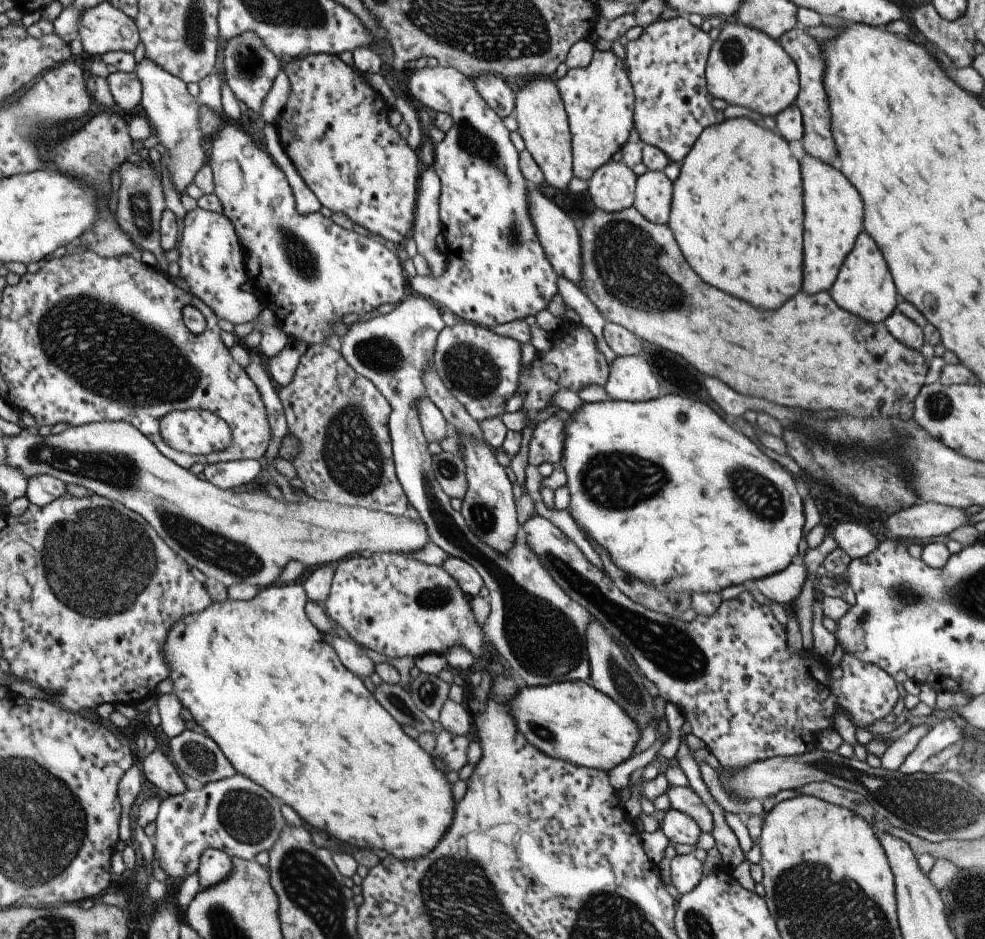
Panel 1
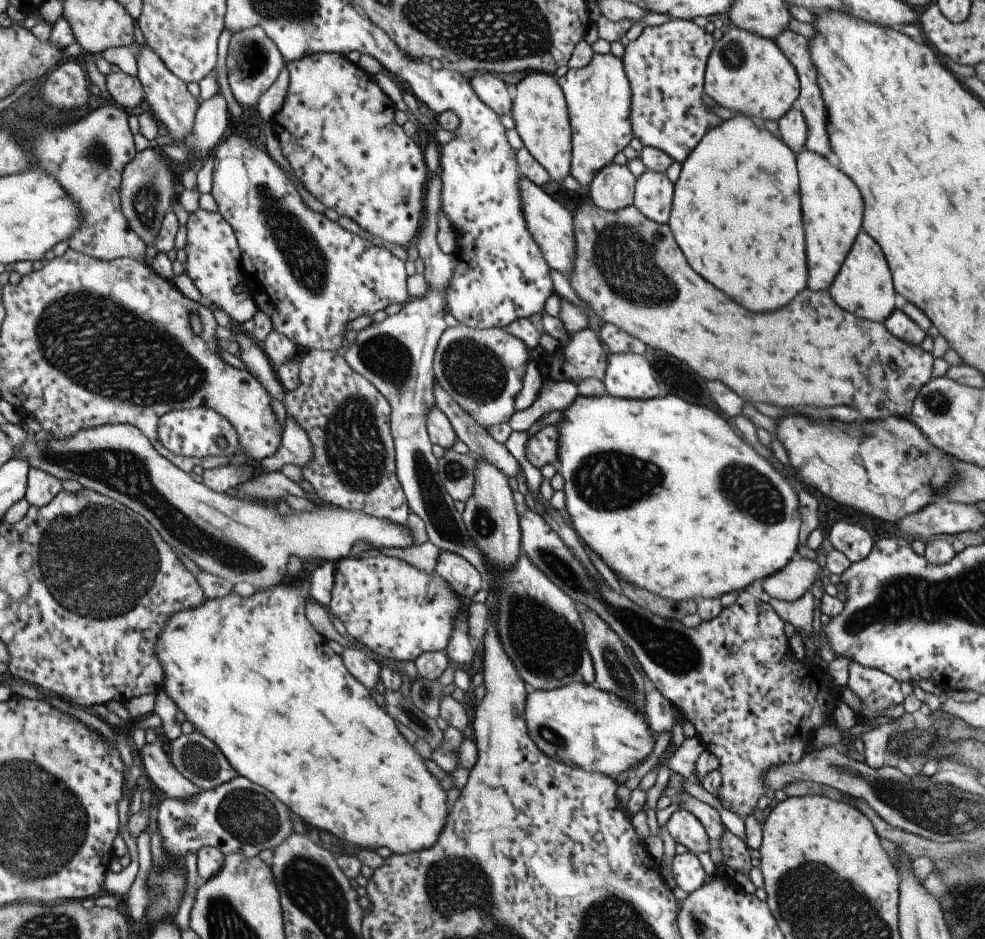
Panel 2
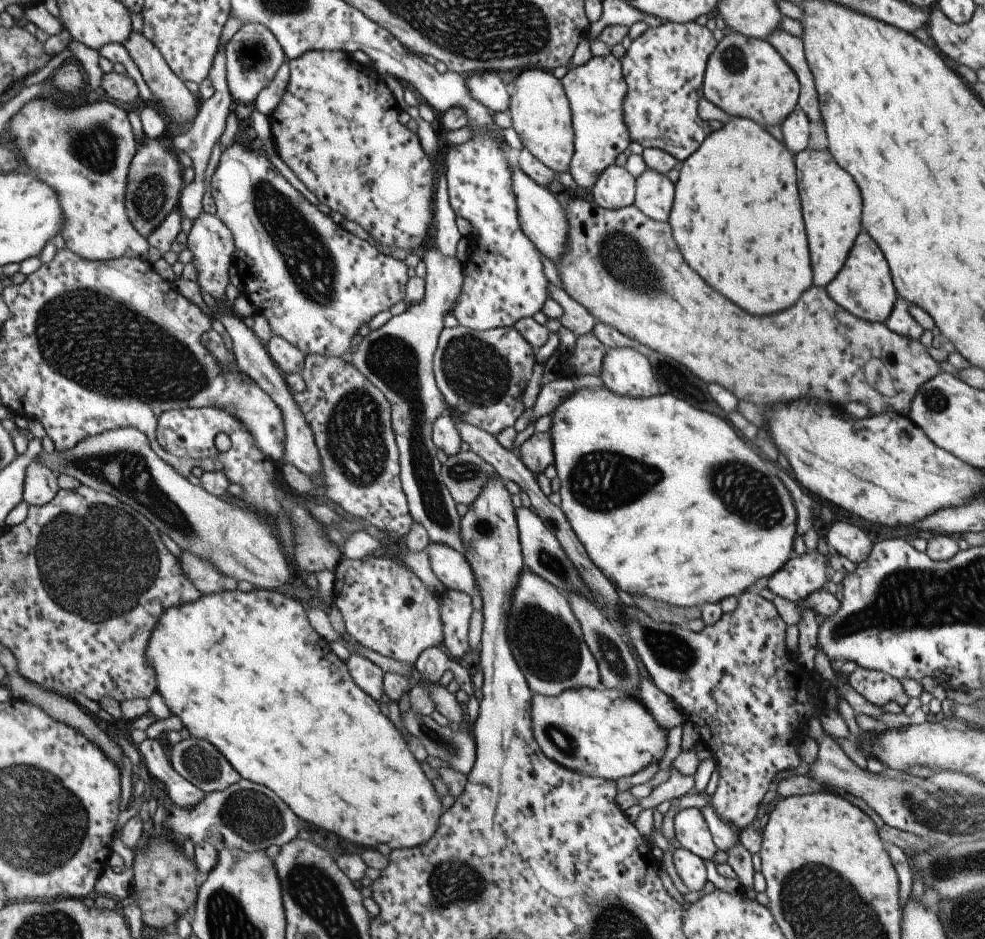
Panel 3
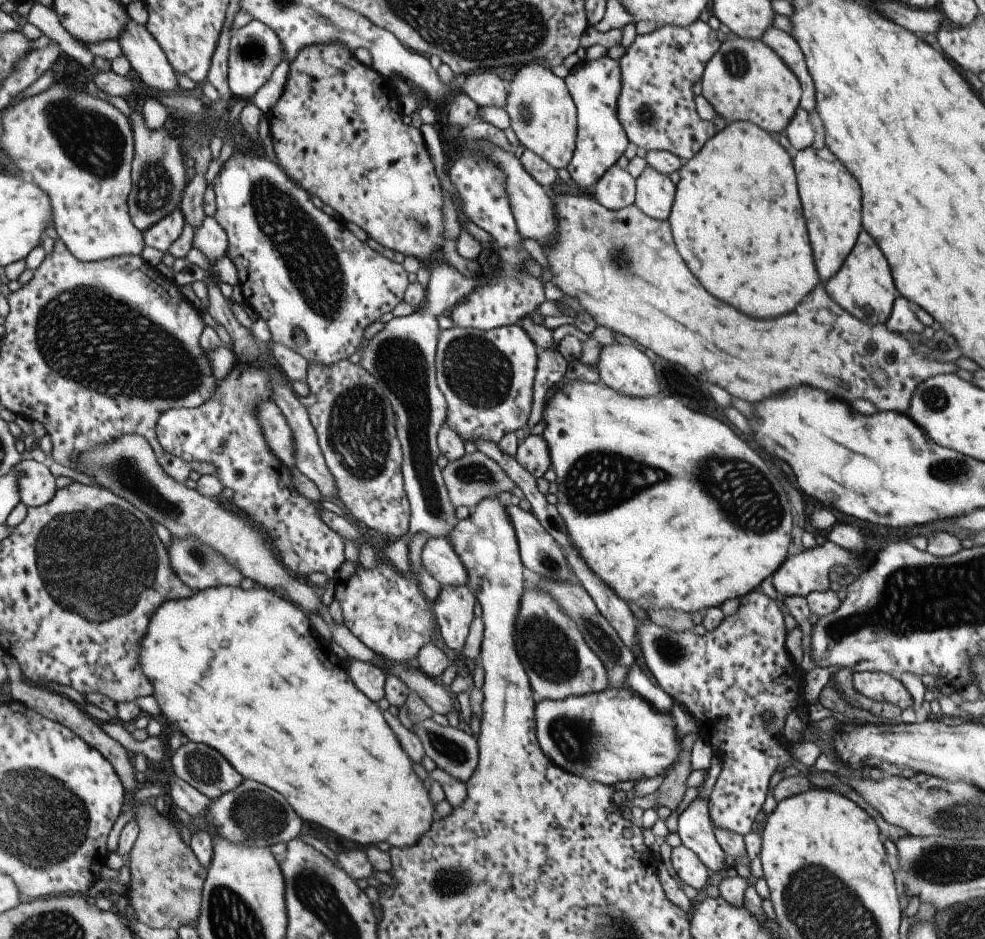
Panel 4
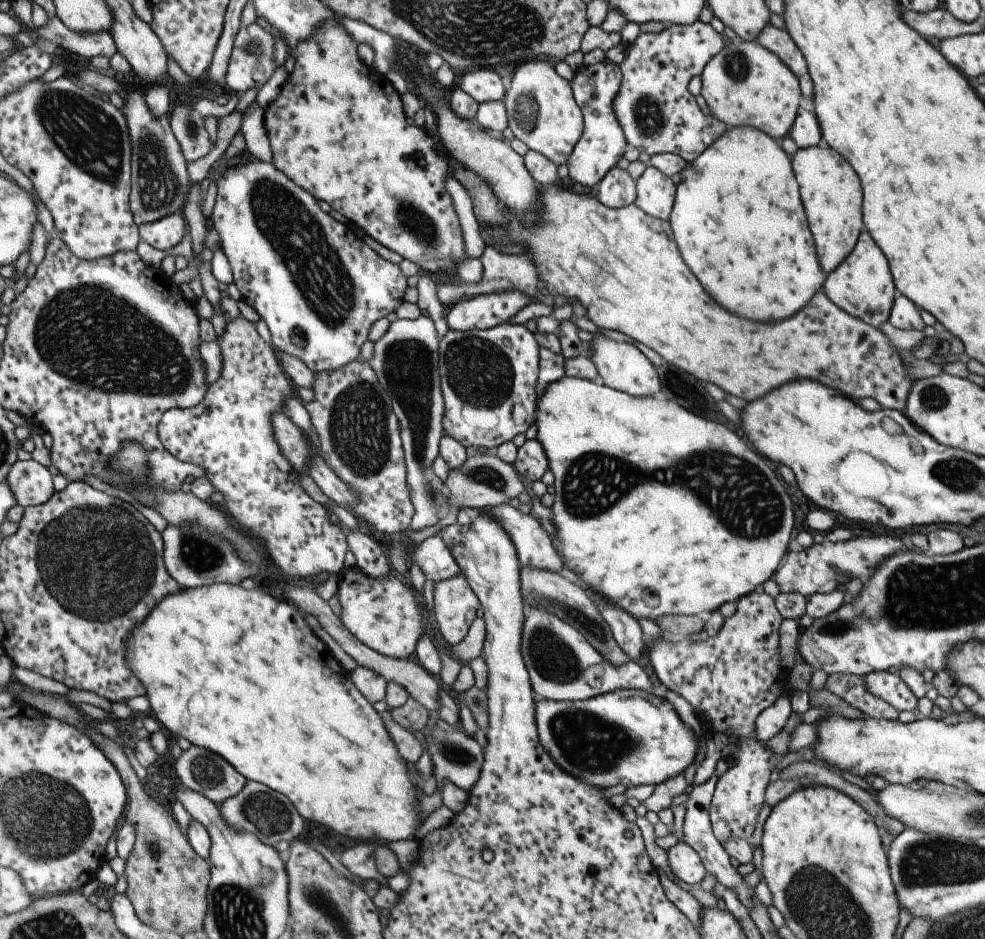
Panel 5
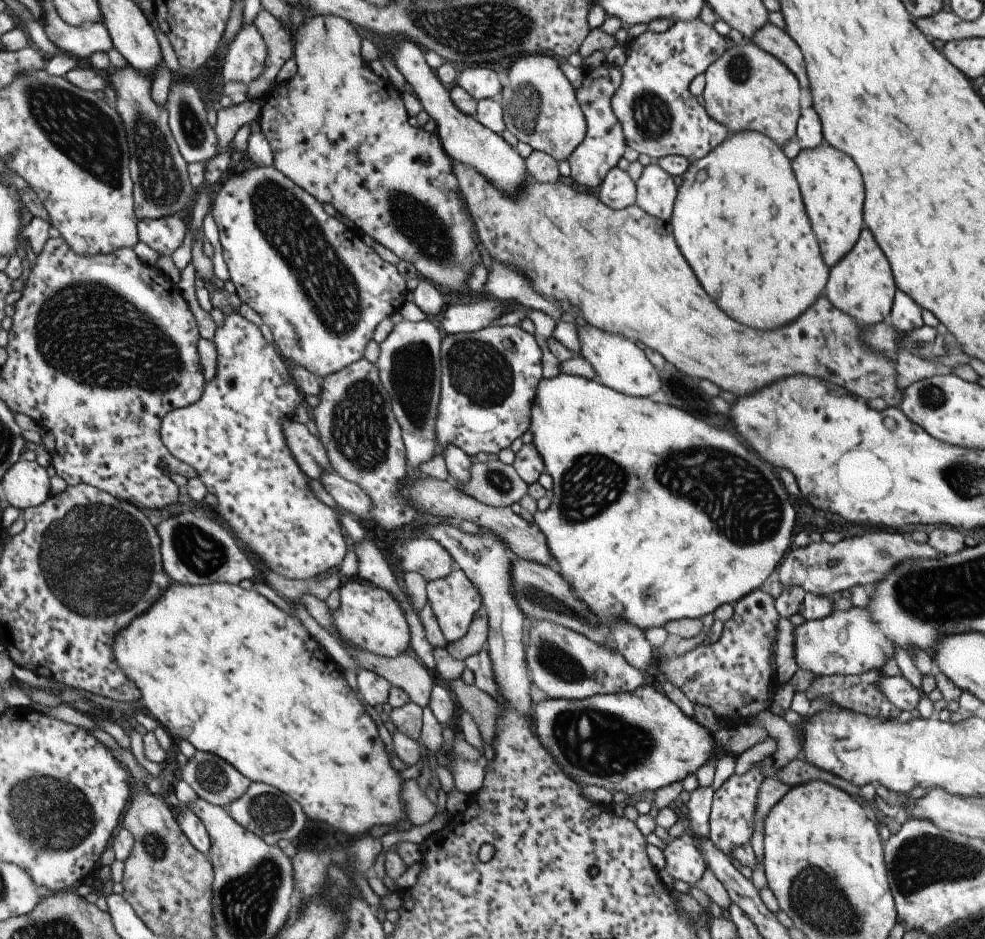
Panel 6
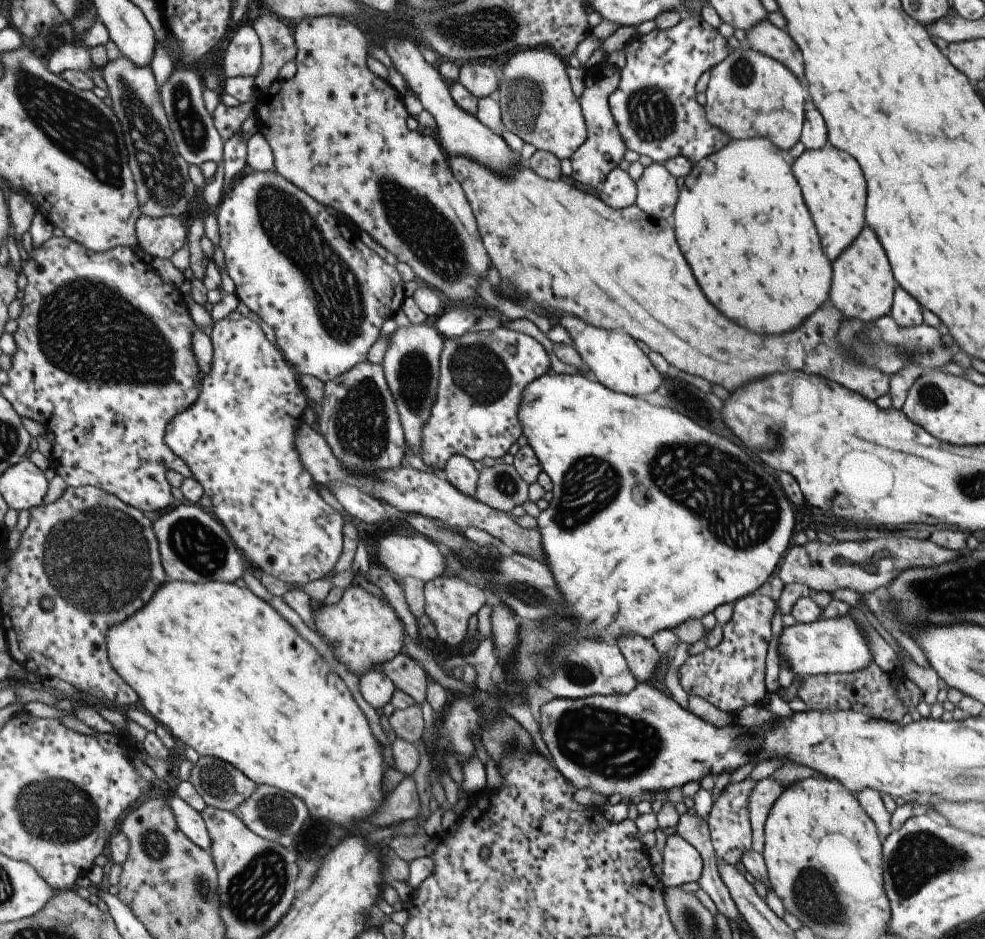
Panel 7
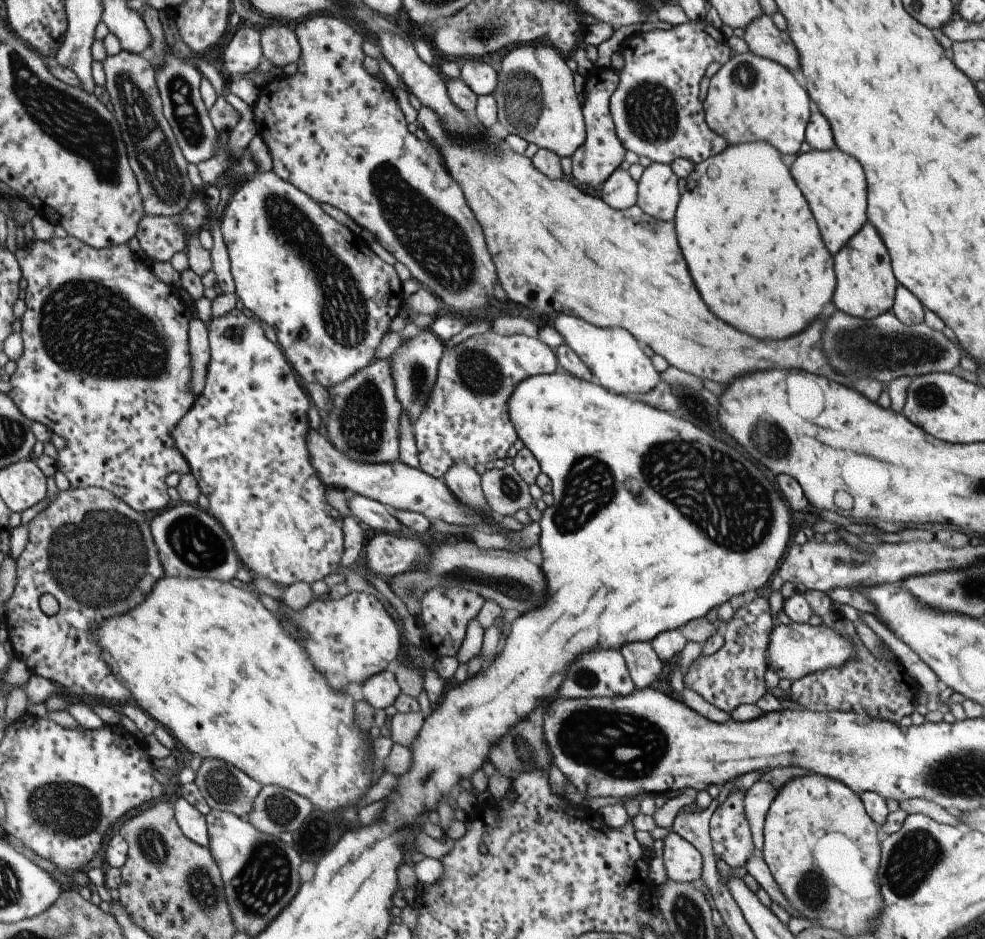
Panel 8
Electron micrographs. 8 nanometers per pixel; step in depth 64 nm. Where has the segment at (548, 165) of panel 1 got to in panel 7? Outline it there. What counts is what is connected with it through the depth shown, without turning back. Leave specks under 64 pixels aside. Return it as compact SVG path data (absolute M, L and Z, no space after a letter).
M547 48L521 49L509 55L497 88L502 126L523 143L553 154L559 161L569 159L586 138L584 119L565 68Z

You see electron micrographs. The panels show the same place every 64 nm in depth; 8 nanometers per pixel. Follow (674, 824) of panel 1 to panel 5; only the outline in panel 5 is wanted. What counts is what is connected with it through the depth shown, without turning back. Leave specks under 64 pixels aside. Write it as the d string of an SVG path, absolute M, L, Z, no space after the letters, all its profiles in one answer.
M714 771L709 780L696 787L693 786L691 792L684 798L683 806L685 808L685 815L682 827L682 841L695 851L695 854L701 859L704 869L717 880L718 886L722 888L731 888L731 890L737 894L737 898L741 900L741 904L749 910L749 908L753 906L753 886L743 882L743 878L739 875L737 869L731 866L729 856L725 852L725 849L715 840L711 832L708 810L717 779Z

